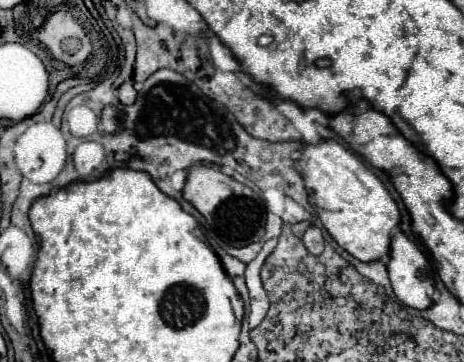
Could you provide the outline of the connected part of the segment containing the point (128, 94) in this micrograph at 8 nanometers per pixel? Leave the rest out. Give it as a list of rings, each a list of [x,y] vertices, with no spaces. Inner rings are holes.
[[[123,83],[123,85],[119,87],[119,101],[121,101],[123,105],[131,105],[131,103],[135,101],[135,97],[137,97],[137,91],[135,91],[133,83]]]

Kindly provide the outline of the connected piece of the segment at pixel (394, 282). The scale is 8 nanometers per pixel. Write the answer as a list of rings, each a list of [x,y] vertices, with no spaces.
[[[395,233],[393,239],[391,239],[387,271],[389,271],[393,293],[397,295],[399,301],[403,301],[405,305],[415,307],[415,309],[427,309],[433,303],[433,295],[435,295],[435,267],[417,249],[417,245],[411,239],[407,239],[403,233]]]

